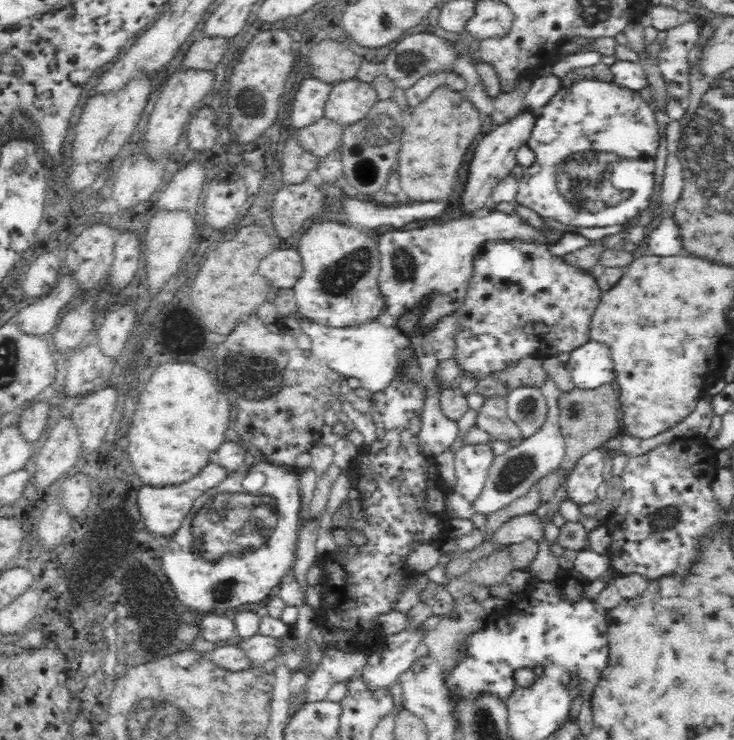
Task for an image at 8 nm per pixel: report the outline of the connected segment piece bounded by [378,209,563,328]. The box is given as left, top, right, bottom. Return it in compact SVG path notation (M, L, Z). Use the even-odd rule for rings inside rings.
M494 209L479 216L442 220L442 222L410 228L410 230L386 230L386 234L382 232L382 236L379 238L382 270L380 270L378 282L382 293L385 294L386 301L388 301L390 313L398 316L403 310L406 310L406 307L419 301L424 295L434 293L433 301L430 302L429 310L425 317L425 322L429 322L429 326L432 328L439 316L463 306L474 272L474 260L486 244L494 241L518 241L527 245L547 246L551 241L551 235L554 235L555 231L557 234L563 234L561 231L558 232L547 226L542 229L538 225L532 225L530 221L519 217L514 212L506 214Z

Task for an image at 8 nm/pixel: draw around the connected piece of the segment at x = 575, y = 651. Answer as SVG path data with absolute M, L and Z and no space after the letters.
M531 581L523 589L523 592L525 595L520 602L504 606L487 616L484 630L476 632L470 640L468 656L454 669L450 677L445 678L449 690L452 692L456 686L459 686L470 697L478 694L478 691L490 690L502 698L506 698L516 687L512 678L513 672L520 667L534 667L536 670L559 671L567 676L576 674L580 678L582 694L591 698L595 680L608 662L609 641L606 636L604 618L607 609L588 598L584 598L582 602L576 602L576 604L568 604L558 598L555 584L552 582L546 584L545 582Z

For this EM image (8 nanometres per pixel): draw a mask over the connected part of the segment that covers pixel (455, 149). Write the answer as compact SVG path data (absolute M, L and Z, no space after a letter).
M440 84L422 102L411 108L396 157L399 160L398 172L400 172L400 184L402 184L404 194L408 198L420 200L420 202L448 197L456 182L456 170L462 162L464 152L468 150L468 146L476 140L476 137L480 136L479 131L485 124L486 120L470 99L448 84Z

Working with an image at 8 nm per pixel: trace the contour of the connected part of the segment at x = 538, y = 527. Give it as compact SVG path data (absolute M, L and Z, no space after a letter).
M534 513L520 515L503 522L492 531L490 538L494 544L500 546L510 546L526 539L534 539L538 542L545 540L542 523Z

